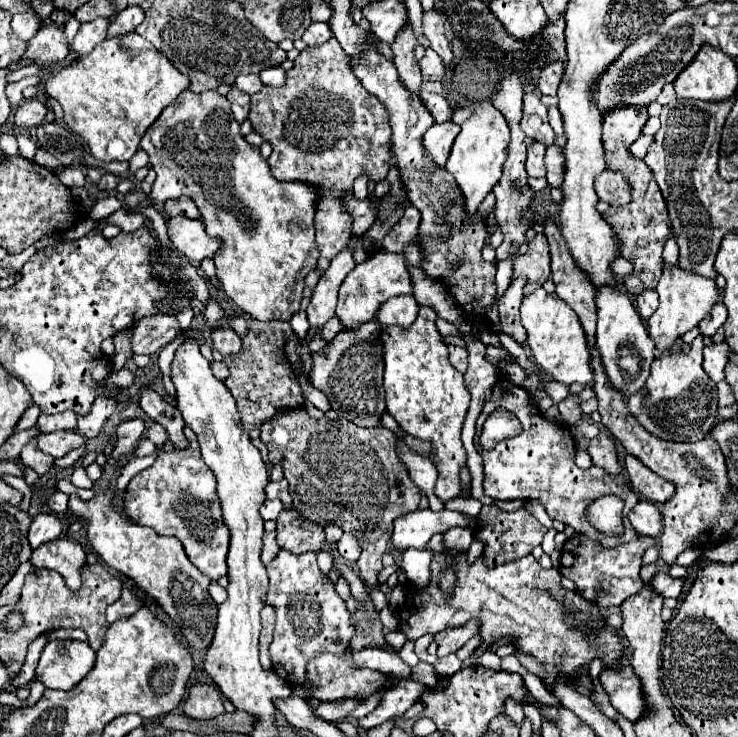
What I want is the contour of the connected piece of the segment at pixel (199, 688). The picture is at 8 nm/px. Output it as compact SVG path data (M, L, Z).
M194 684L190 686L188 698L184 700L184 714L194 720L212 720L220 716L224 710L220 692L210 684Z

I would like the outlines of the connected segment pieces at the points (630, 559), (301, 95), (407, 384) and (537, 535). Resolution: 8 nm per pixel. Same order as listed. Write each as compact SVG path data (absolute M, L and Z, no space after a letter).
M582 534L572 536L566 540L562 548L562 558L560 558L560 574L570 578L576 584L576 592L580 592L582 598L594 602L600 608L608 606L620 606L628 596L636 594L644 582L640 578L640 566L642 566L642 556L648 546L652 546L654 540L638 536L634 542L620 544L612 550L600 546L598 542L592 542L592 538L584 538Z
M330 38L322 46L304 48L294 60L294 66L286 70L284 86L272 88L264 86L258 94L250 96L252 108L248 120L252 130L258 132L270 146L272 156L268 158L272 176L280 182L306 182L320 190L320 202L316 204L316 244L320 248L318 270L324 272L330 266L332 256L336 256L352 238L352 216L344 208L342 198L352 194L352 184L358 176L366 176L370 182L380 182L388 174L390 152L390 126L386 108L373 94L366 92L348 66L348 56L344 54L340 42Z
M420 306L420 314L416 318L416 322L408 328L408 330L400 330L398 326L384 326L382 332L382 344L384 344L384 362L386 362L386 370L384 370L384 390L386 390L386 406L388 412L392 414L392 418L400 424L400 428L420 440L428 440L432 444L432 452L430 458L438 468L438 482L434 488L434 494L446 504L452 498L460 498L464 490L462 482L460 482L460 470L466 466L466 450L462 446L460 440L460 432L462 432L462 424L468 412L468 404L470 404L470 392L464 386L464 378L462 374L450 364L448 360L448 348L442 342L442 336L436 330L436 312L432 308Z
M492 504L492 506L484 506L480 512L480 528L476 532L476 538L486 542L484 562L488 566L496 566L496 564L504 564L504 562L512 562L516 558L528 556L532 548L542 542L544 534L546 534L546 528L524 508L516 512L504 512L496 504Z

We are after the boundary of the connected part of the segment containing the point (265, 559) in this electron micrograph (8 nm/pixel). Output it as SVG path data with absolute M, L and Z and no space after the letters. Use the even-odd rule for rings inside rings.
M264 532L264 548L262 548L262 564L268 566L276 554L280 552L280 546L276 544L276 534L274 532Z

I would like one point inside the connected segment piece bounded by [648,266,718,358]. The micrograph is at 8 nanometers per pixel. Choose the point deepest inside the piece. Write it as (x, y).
(685, 298)

